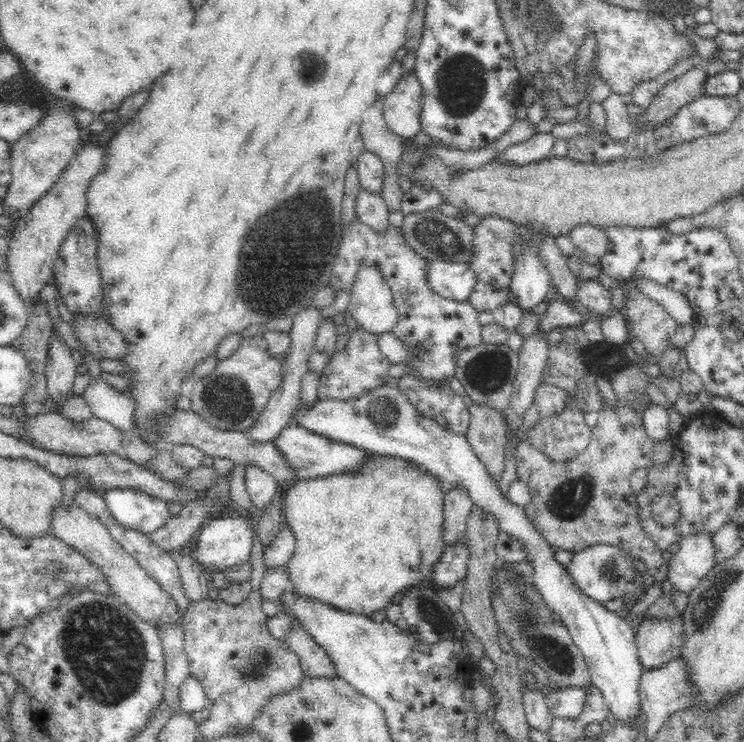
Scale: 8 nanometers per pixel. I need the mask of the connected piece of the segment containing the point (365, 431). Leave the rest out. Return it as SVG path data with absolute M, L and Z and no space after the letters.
M386 384L347 401L319 399L308 410L296 410L292 422L310 432L376 455L411 461L448 486L466 490L473 505L494 518L501 531L522 543L522 549L526 551L524 561L528 561L534 570L529 581L536 587L546 606L567 626L572 641L582 651L592 675L592 686L604 697L606 705L615 715L616 724L634 726L634 722L641 716L638 690L644 672L637 656L636 630L615 611L608 610L602 602L596 602L580 590L566 565L554 558L554 548L544 538L537 522L534 523L526 516L524 508L502 496L498 480L488 474L486 466L467 442L467 436L454 434L422 417L400 389Z

